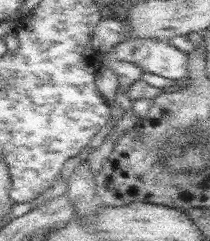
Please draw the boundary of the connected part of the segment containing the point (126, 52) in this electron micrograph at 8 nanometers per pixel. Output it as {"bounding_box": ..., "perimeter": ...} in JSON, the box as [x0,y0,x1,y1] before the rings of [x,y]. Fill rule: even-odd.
{"bounding_box":[104,37,189,81],"perimeter":[[[131,37],[104,55],[105,61],[136,64],[143,72],[151,72],[172,81],[189,77],[188,55],[168,44],[168,40]]]}

